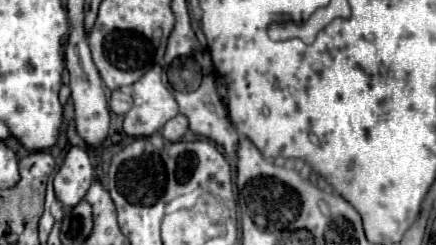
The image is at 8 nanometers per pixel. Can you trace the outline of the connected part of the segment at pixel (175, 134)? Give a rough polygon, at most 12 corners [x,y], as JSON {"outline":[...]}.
{"outline":[[177,115],[163,127],[167,141],[179,141],[189,129],[185,115]]}

